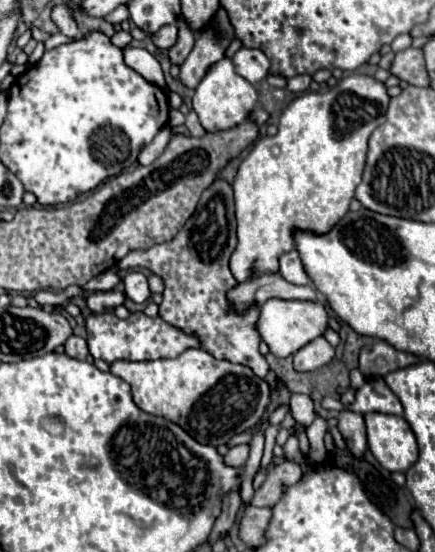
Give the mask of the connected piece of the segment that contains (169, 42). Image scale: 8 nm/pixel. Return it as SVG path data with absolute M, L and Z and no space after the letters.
M175 24L163 26L151 38L153 38L153 42L155 42L157 48L171 48L177 42L177 26Z

